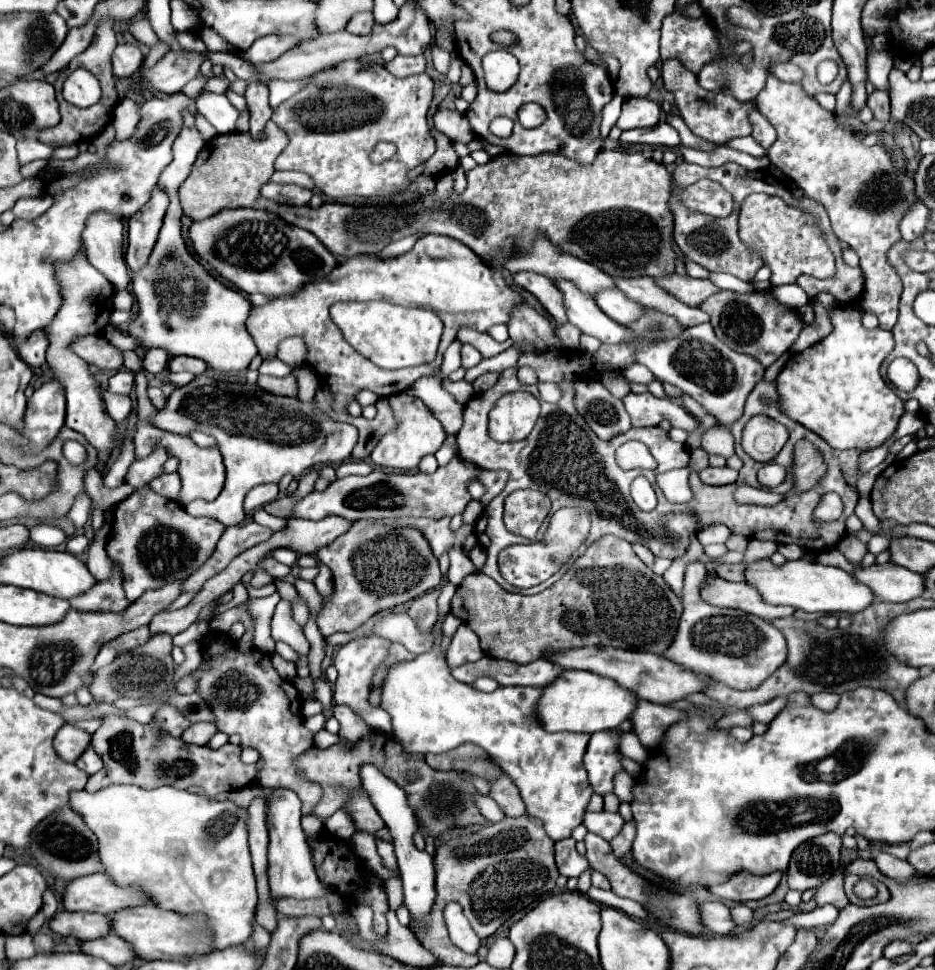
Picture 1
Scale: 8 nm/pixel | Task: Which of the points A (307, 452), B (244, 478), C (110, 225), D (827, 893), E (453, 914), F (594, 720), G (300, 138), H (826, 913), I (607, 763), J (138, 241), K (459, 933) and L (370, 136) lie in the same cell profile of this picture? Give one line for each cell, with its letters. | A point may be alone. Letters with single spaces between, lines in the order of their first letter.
A B
C
D
E K
F
G L
H
I
J

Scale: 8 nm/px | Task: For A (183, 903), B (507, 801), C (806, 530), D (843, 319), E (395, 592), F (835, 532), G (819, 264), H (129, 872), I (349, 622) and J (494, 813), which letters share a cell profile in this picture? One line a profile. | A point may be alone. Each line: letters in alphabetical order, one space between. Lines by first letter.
A H
B
C F
D
E I
G
J

